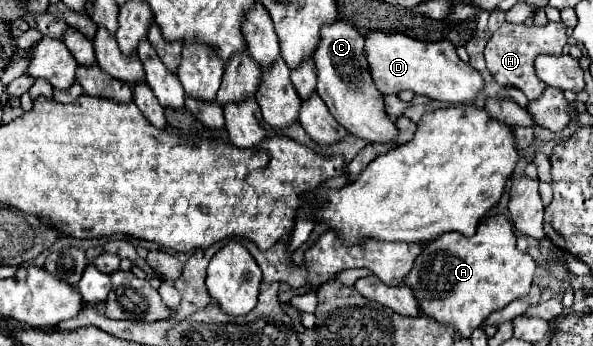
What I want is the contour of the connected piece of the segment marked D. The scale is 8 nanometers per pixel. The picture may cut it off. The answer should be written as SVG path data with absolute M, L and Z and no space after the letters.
M373 32L365 40L365 50L369 56L369 68L373 72L373 78L377 80L377 88L381 88L383 94L413 90L415 94L447 104L471 104L485 90L485 80L481 72L473 70L467 62L463 62L449 40L423 42L397 32Z

